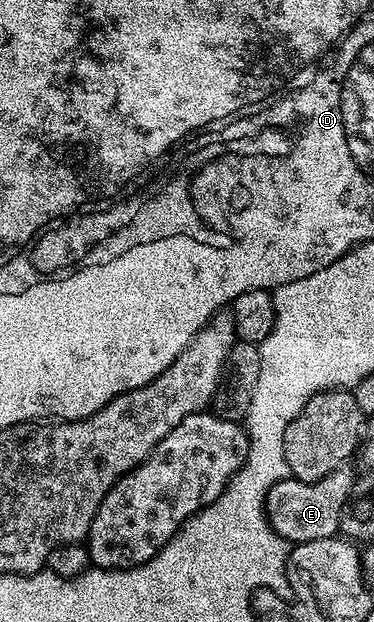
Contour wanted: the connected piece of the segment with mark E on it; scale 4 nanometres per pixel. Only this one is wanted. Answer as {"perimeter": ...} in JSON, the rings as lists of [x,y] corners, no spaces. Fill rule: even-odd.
{"perimeter":[[[345,465],[334,469],[313,483],[291,477],[275,483],[264,502],[269,525],[292,545],[333,538],[340,531],[340,518],[352,491],[354,474],[350,468]]]}

